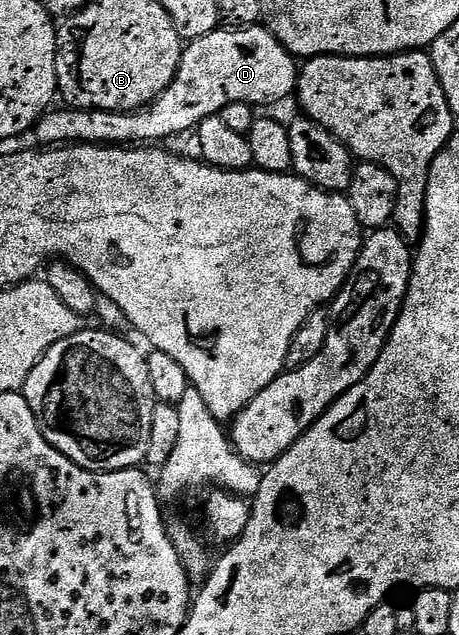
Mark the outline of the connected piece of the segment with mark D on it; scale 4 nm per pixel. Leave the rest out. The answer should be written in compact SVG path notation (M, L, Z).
M265 27L230 28L230 33L218 31L206 37L190 40L181 54L181 66L177 77L164 93L151 105L132 113L116 113L106 109L79 109L76 107L50 111L38 120L35 126L38 146L64 147L67 145L116 145L133 147L138 143L165 143L176 133L196 130L208 117L216 117L230 107L254 107L253 105L273 105L284 97L292 98L297 91L299 65L293 54L288 53L279 43L274 33Z

